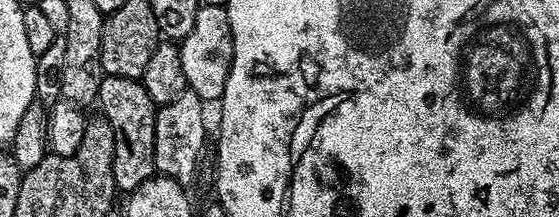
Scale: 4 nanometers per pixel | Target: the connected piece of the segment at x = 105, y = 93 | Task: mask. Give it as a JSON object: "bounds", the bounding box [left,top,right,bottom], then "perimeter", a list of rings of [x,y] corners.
{"bounds":[96,75,156,193],"perimeter":[[[103,75],[96,101],[100,114],[112,126],[116,138],[116,154],[112,154],[114,187],[119,193],[135,192],[144,181],[155,175],[154,143],[156,142],[156,105],[148,98],[141,80]]]}

